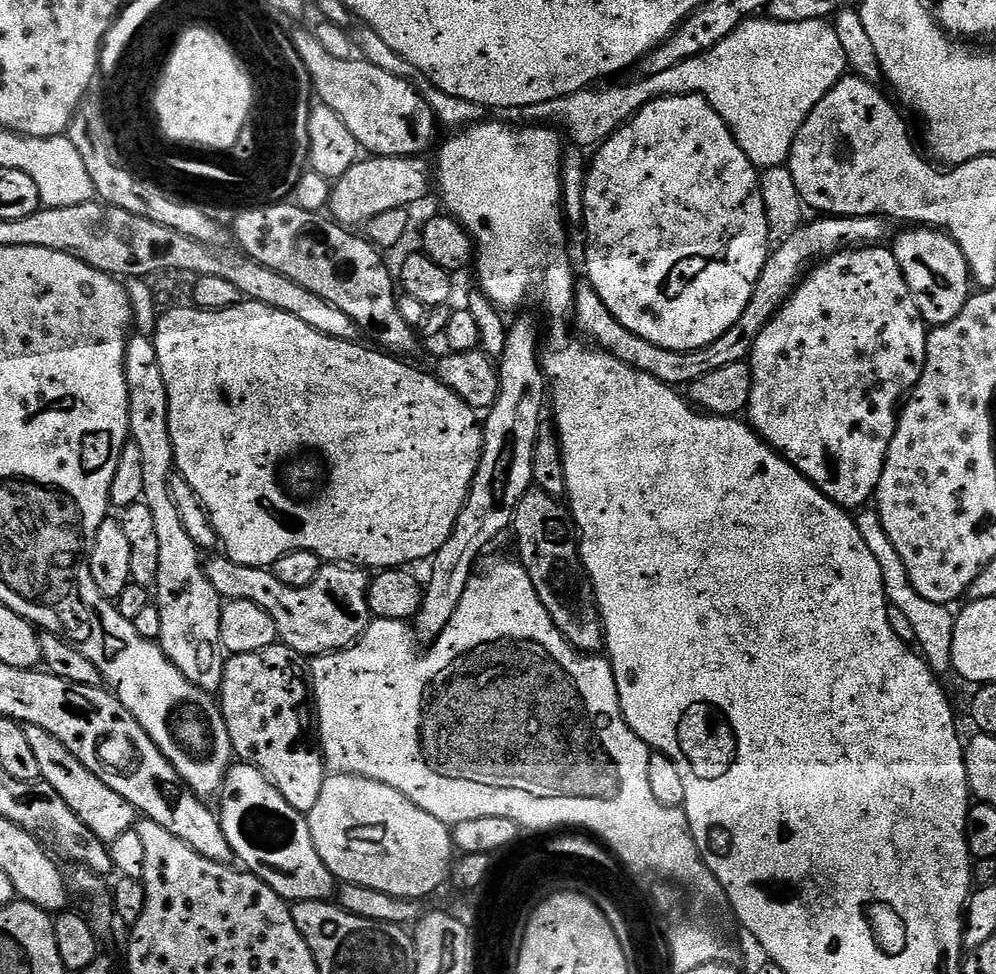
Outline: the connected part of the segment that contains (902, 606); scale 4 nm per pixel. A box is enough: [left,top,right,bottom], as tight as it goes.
[854,510,956,674]

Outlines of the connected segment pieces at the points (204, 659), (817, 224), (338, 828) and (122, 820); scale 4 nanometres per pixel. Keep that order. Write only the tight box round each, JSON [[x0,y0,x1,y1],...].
[[124,334,226,694],[574,216,889,390],[306,772,454,902],[24,724,138,842]]

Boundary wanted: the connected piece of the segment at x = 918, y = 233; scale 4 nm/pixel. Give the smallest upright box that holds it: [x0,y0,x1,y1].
[890,226,974,326]

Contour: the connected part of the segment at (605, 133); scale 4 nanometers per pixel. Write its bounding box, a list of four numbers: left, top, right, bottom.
[522,18,845,169]

